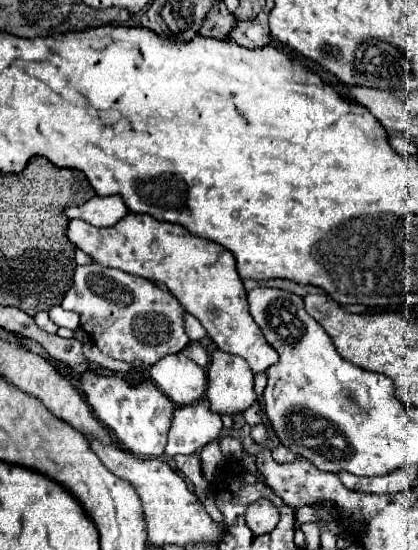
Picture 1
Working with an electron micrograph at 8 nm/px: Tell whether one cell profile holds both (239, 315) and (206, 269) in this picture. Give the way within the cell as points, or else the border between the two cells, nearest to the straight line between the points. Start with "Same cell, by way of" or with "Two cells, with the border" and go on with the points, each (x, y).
Same cell, by way of (229, 309), (210, 283)

